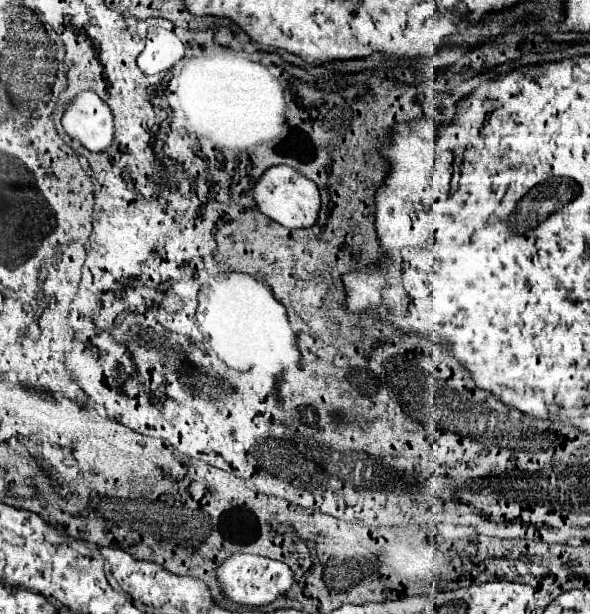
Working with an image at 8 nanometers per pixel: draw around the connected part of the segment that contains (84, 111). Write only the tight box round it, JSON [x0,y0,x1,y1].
[62,92,114,152]

